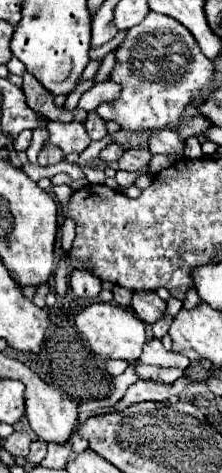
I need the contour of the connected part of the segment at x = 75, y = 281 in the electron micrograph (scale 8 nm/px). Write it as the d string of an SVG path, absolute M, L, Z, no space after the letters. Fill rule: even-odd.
M75 269L71 273L71 277L69 277L69 285L71 285L71 291L77 297L85 297L85 299L97 299L99 291L103 289L101 287L101 279L91 275L85 269Z

